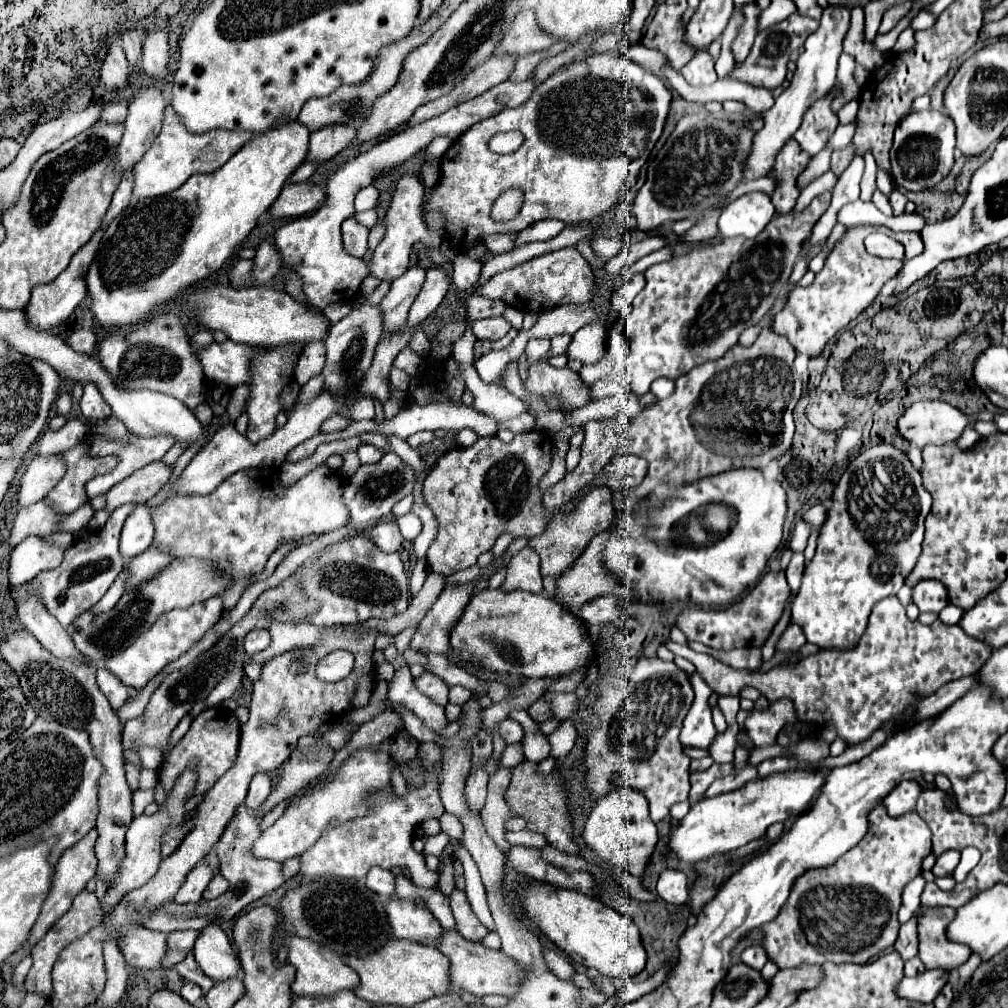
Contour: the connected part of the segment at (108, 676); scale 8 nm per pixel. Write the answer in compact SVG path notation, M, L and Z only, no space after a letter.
M107 668L97 670L97 684L99 684L101 692L107 696L107 700L111 702L113 710L119 710L129 700L131 690L115 674L111 674Z

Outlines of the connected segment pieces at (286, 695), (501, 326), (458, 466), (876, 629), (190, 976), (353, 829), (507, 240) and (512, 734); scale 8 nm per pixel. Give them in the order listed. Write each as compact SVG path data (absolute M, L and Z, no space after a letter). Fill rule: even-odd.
M273 622L269 626L271 632L271 644L267 650L253 654L251 660L263 664L259 680L253 682L253 698L249 706L249 720L241 726L241 738L239 738L239 758L231 770L227 770L211 790L205 792L203 800L197 804L197 810L191 814L193 818L193 830L185 836L185 842L169 856L161 860L161 866L157 874L141 888L131 890L125 902L117 904L113 914L109 916L111 922L111 936L117 928L127 924L135 924L131 920L131 914L127 910L127 904L141 912L149 912L153 906L161 906L161 902L173 900L177 890L181 888L187 872L197 866L203 856L219 842L221 834L225 832L229 820L235 816L237 808L245 804L245 796L249 790L249 782L257 772L271 772L279 768L285 760L289 760L289 754L293 754L297 740L301 736L315 736L319 726L333 722L335 718L345 716L353 708L363 708L369 702L369 696L373 694L377 676L375 676L375 664L373 664L373 650L375 640L371 636L377 634L349 634L349 626L333 626L325 630L325 638L321 638L325 628L311 626L311 624L281 624ZM321 638L321 646L317 644ZM299 648L311 648L313 650L299 650ZM333 650L349 650L355 656L355 666L347 678L341 682L323 682L317 678L315 668L317 662L327 656ZM287 652L287 654L283 654Z
M485 318L485 320L475 320L471 330L477 340L497 340L511 330L511 324L505 322L505 318Z
M531 430L531 432L517 434L509 444L501 442L497 436L479 438L473 446L453 448L437 460L437 464L431 468L431 472L427 474L427 478L423 482L425 504L433 510L435 518L439 522L437 538L433 540L433 544L427 550L427 562L433 572L449 576L449 574L455 574L459 570L473 566L477 562L479 554L491 550L495 540L505 532L513 534L515 538L519 538L519 536L533 538L533 536L541 536L545 532L553 514L547 512L541 504L539 480L551 468L551 450L553 450L551 436Z
M895 596L881 600L873 608L869 626L853 650L819 650L793 668L777 666L765 674L751 674L749 670L733 670L673 640L665 640L665 646L693 662L719 696L739 694L743 686L757 688L767 700L787 696L793 700L801 722L817 722L819 726L829 722L837 726L839 738L845 738L849 746L869 738L881 724L901 716L915 694L931 696L943 684L975 674L991 656L991 648L985 642L977 642L977 638L969 638L961 626L947 626L941 620L935 620L931 626L923 626L919 620L911 622Z
M189 954L189 958L185 958L183 962L179 962L179 966L175 966L175 970L177 970L187 982L193 982L193 984L201 986L205 992L213 986L213 980L209 980L209 978L203 974L203 970L197 966L193 954Z
M415 758L413 764L421 766L423 774L427 776L423 788L409 788L405 798L395 798L395 794L381 792L371 800L373 808L365 818L351 820L351 822L345 822L343 826L325 830L323 836L317 840L317 844L313 844L301 856L301 874L305 876L331 874L341 878L363 878L373 866L379 866L385 870L399 866L399 868L409 868L409 874L415 886L423 886L423 888L437 886L439 874L429 872L425 868L423 854L417 854L411 842L413 842L413 832L417 824L421 824L425 818L441 818L445 810L437 792L439 788L437 778L425 772L425 766L421 764L419 758Z
M491 234L485 236L482 241L493 254L500 254L513 248L515 234Z
M501 720L497 724L497 734L507 742L507 744L513 744L513 742L521 742L523 738L523 728L515 722L515 720Z

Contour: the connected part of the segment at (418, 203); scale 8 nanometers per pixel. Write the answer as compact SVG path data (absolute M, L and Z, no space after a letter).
M403 174L397 180L389 210L383 218L383 222L387 226L385 238L377 244L377 248L373 250L371 260L367 262L367 268L373 276L377 276L381 280L395 280L397 276L401 276L407 270L411 246L415 242L425 242L427 248L439 248L441 236L437 232L429 230L427 224L423 222L423 204L425 204L425 186L423 186L421 178L415 176L415 174Z

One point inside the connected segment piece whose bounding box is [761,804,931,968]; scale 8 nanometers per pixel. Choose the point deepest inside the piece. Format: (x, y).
(852, 906)

